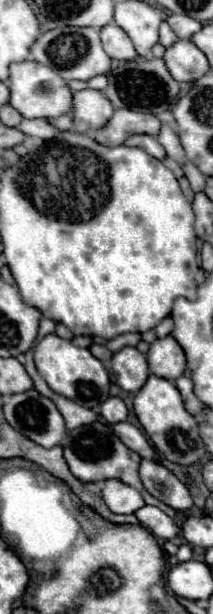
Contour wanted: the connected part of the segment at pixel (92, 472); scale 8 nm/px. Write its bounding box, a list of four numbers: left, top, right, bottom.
[64,422,176,518]

